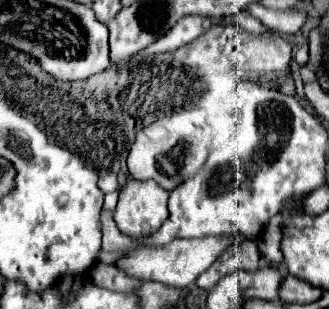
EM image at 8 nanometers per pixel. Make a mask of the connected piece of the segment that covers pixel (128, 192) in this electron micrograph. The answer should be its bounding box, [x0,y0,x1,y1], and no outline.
[114,180,168,236]

